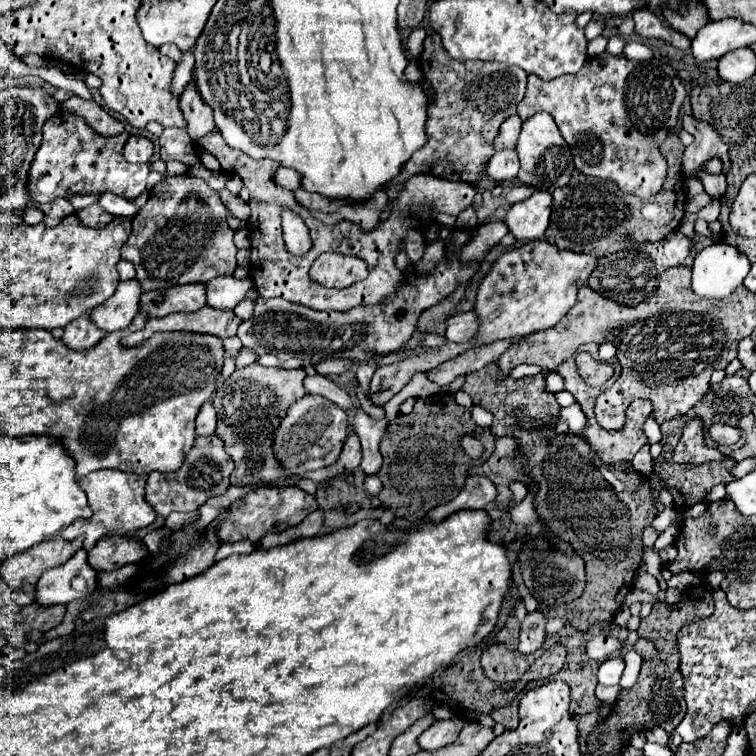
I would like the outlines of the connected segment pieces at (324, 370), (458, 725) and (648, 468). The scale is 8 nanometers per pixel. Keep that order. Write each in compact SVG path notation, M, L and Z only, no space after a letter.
M327 360L327 362L319 362L315 366L315 372L323 374L323 376L333 376L333 374L343 374L351 366L353 366L353 362L349 362L349 360Z
M435 720L433 726L429 726L421 736L419 736L419 746L423 750L439 750L451 742L455 742L457 734L461 732L463 722L461 720Z
M648 443L637 452L631 464L643 476L648 476L653 471L653 458L650 454L650 445Z

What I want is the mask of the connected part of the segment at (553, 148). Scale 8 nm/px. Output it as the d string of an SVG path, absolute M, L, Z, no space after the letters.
M547 112L533 114L531 118L527 118L523 122L521 134L515 142L515 150L517 150L519 162L521 162L521 168L517 174L521 184L533 186L537 190L547 190L547 192L553 192L555 188L569 184L569 178L575 170L573 156L571 156L569 144L563 140L563 136L559 134L555 122L551 120L551 116Z

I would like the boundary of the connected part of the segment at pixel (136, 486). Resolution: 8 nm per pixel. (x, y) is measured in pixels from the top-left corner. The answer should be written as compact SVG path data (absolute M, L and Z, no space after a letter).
M99 470L99 472L91 472L87 476L79 478L79 484L89 498L93 516L87 520L75 520L73 524L69 524L63 530L61 536L65 540L73 540L83 534L85 536L83 548L91 550L97 544L97 540L103 536L127 536L127 534L133 534L141 528L153 524L157 514L145 500L145 480L147 480L147 476L125 474L119 470Z

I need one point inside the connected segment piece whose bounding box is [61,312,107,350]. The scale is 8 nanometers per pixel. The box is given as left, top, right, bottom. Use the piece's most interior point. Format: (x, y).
(81, 334)

